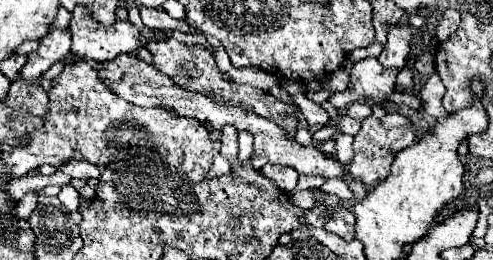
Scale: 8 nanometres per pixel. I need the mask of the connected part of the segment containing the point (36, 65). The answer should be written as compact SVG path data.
M51 24L45 38L39 40L39 48L29 54L27 64L21 70L21 80L39 80L41 74L57 60L63 60L69 54L69 50L71 50L69 30L59 30Z

